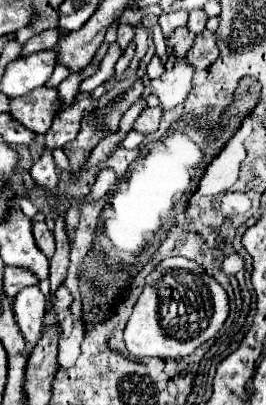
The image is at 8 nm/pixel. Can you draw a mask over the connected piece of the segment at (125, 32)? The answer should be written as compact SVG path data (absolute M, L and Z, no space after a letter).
M124 24L124 26L120 26L120 30L118 30L118 44L120 44L120 50L122 50L122 54L126 52L126 48L128 48L128 42L134 38L134 30L132 30L132 26L130 24Z

